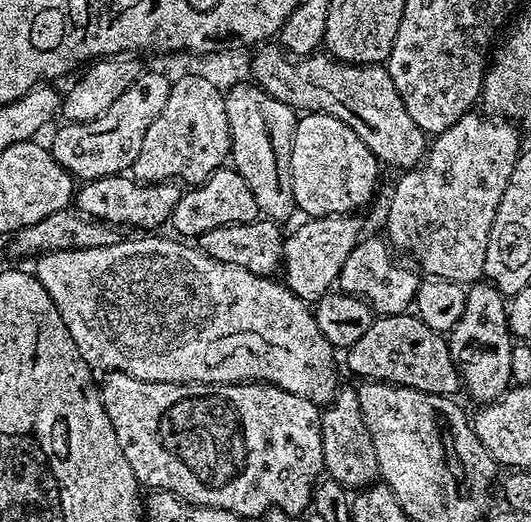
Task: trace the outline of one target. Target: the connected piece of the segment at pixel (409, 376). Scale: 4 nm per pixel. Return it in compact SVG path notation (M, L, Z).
M406 313L393 320L393 385L435 395L451 395L460 386L448 342L425 326L418 316Z

